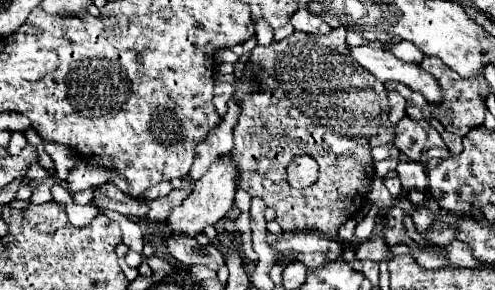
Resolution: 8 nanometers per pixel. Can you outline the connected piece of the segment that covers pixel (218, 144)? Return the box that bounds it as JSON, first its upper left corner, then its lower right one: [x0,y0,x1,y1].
[191,99,241,177]

